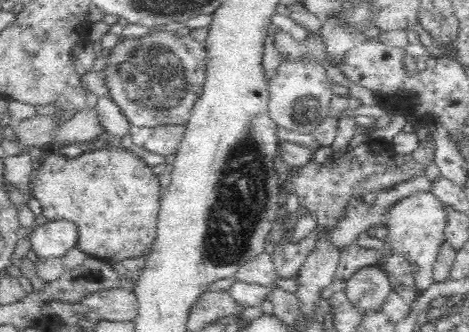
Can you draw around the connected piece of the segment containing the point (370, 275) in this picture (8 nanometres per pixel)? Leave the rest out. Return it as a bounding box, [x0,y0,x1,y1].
[345,265,392,314]

